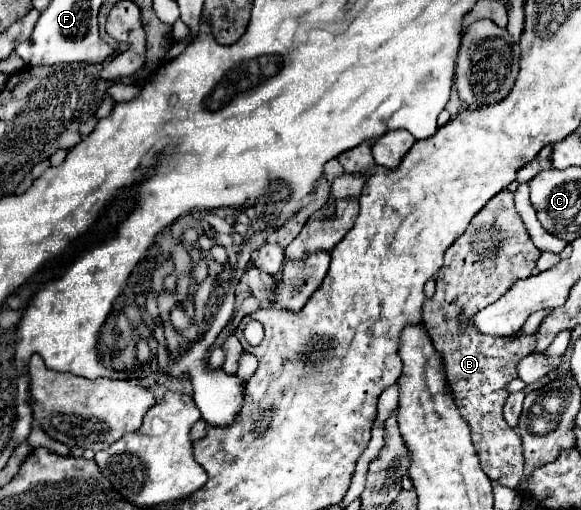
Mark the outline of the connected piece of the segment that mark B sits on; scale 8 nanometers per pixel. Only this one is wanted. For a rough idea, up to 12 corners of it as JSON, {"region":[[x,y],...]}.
{"region":[[499,191],[445,251],[423,303],[481,467],[515,489],[503,419],[535,335],[457,323],[535,269],[513,193]]}

